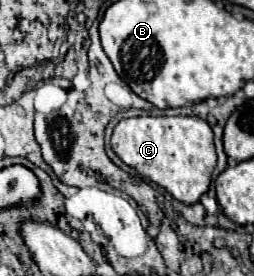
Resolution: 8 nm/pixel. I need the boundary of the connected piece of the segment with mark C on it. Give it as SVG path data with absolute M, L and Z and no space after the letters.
M139 116L121 120L113 130L111 146L127 166L165 188L183 204L199 202L201 194L209 190L211 172L217 164L213 130L195 116Z

